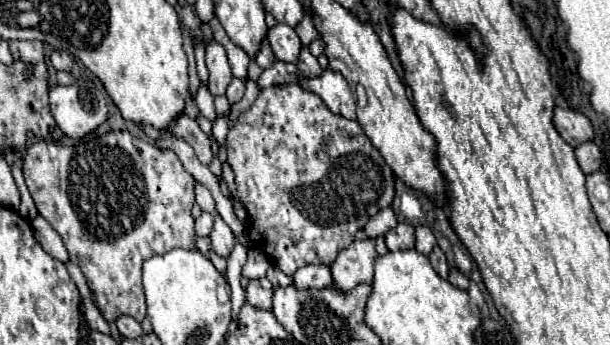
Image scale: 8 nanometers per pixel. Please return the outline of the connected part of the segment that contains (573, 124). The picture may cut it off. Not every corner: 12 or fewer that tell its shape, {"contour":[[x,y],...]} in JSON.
{"contour":[[557,106],[553,124],[573,148],[593,140],[591,122]]}

